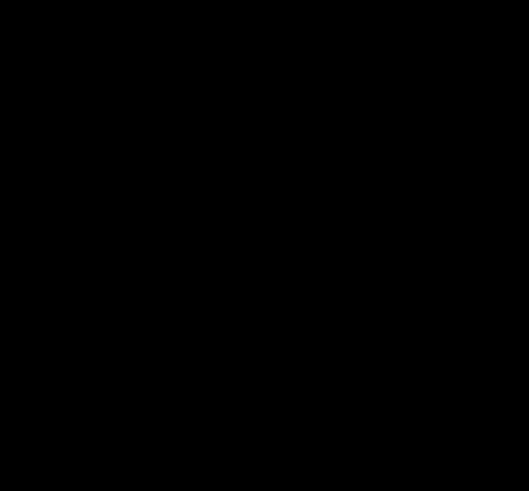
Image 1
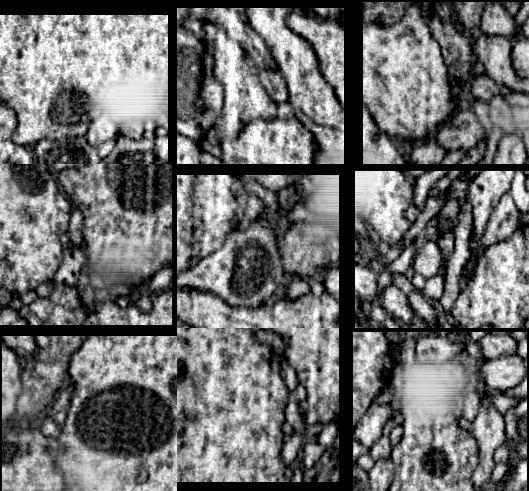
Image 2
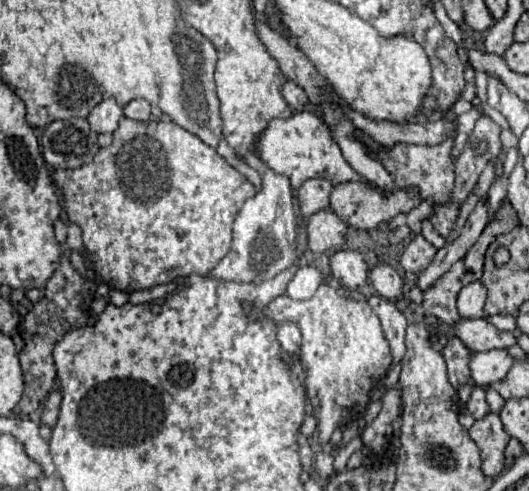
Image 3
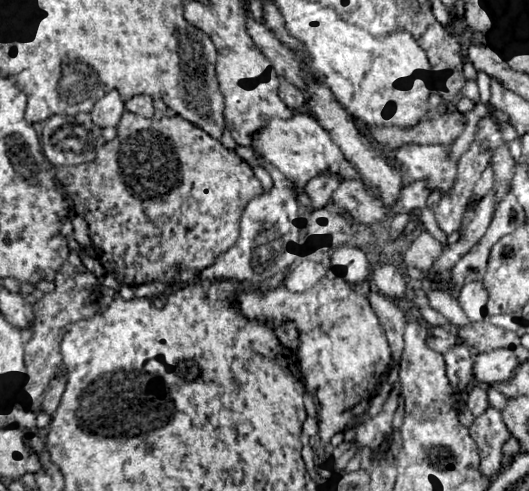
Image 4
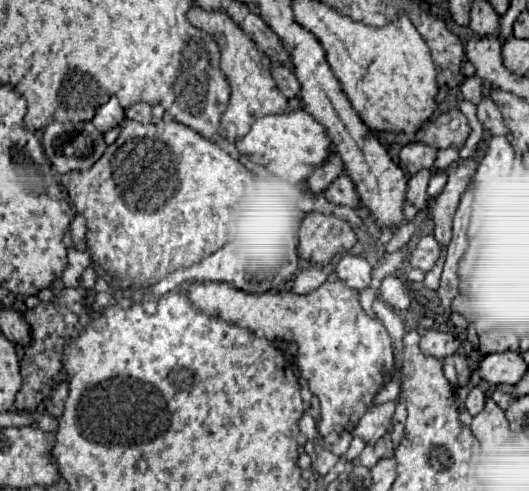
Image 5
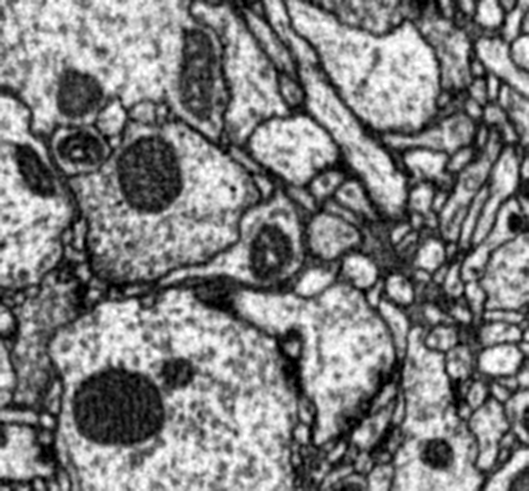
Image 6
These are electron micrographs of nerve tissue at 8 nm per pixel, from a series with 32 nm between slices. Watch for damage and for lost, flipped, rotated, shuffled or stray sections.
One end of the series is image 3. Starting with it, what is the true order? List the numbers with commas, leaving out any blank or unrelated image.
3, 4, 6, 5, 2

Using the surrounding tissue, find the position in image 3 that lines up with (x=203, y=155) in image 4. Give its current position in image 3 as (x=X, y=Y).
(x=196, y=161)

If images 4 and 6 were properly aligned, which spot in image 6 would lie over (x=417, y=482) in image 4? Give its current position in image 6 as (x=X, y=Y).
(x=414, y=480)

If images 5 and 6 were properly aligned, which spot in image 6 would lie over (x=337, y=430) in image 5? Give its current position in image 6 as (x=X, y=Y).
(x=332, y=437)

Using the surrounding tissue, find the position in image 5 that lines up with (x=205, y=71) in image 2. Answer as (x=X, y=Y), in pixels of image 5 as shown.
(x=214, y=63)

